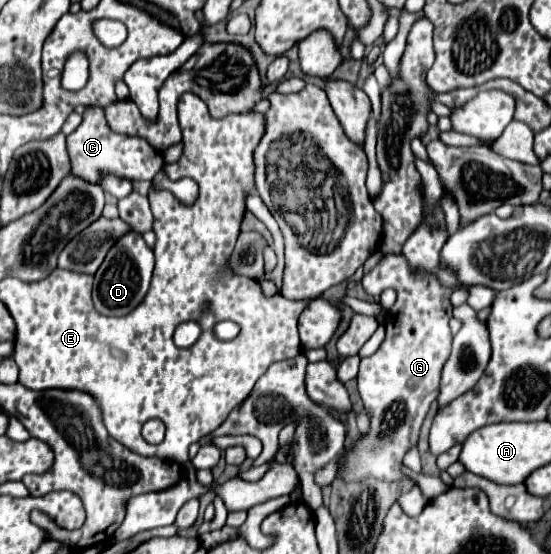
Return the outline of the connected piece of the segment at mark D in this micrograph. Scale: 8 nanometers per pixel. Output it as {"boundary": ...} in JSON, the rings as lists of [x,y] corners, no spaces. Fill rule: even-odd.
{"boundary":[[[129,232],[123,238],[119,238],[95,274],[95,282],[93,282],[95,310],[103,316],[125,316],[133,308],[137,308],[149,290],[153,262],[155,262],[153,250],[143,242],[141,234]]]}

